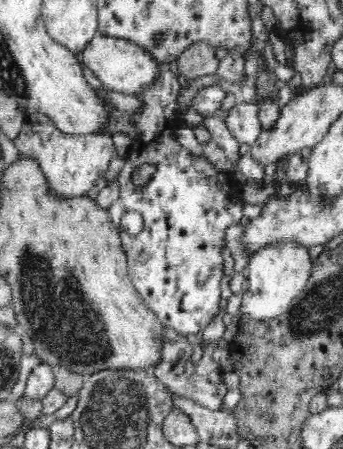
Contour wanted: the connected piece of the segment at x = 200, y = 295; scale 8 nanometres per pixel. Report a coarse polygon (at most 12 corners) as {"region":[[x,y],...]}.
{"region":[[167,69],[108,217],[164,328],[222,315],[226,172],[176,140],[186,108]]}

